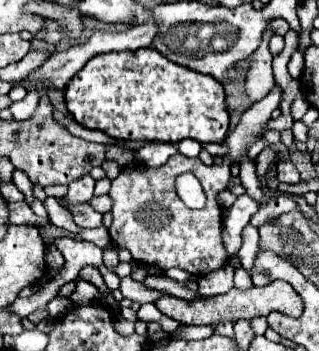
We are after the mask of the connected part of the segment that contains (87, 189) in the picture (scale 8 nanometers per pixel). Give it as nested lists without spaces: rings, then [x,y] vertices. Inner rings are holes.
[[[91,175],[77,179],[69,183],[69,193],[65,195],[65,199],[71,203],[85,203],[93,197],[93,187],[95,187],[95,179]]]

